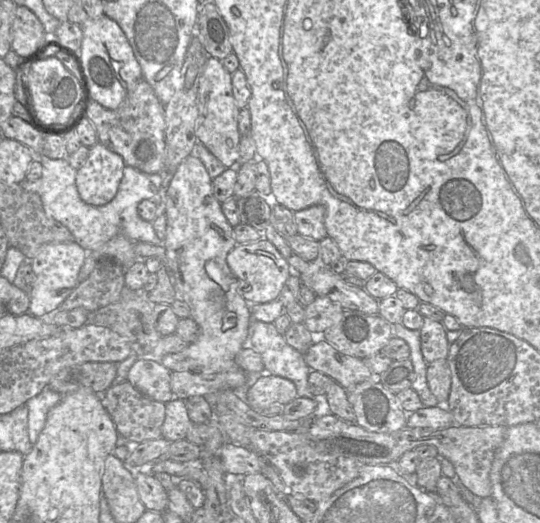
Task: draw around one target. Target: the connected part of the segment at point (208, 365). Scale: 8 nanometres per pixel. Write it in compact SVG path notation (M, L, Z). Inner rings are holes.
M194 154L188 156L177 167L167 182L166 203L166 237L162 243L166 250L165 267L169 272L176 299L185 302L190 309L190 317L198 324L201 333L197 341L174 354L168 354L159 359L161 364L171 372L192 371L202 373L222 373L241 370L235 363L235 356L245 346L248 328L253 322L250 304L237 292L237 281L227 263L227 254L237 245L233 237L233 227L222 213L221 203L213 194L212 179L201 160ZM208 261L215 261L226 275L218 285L210 279L206 272Z

